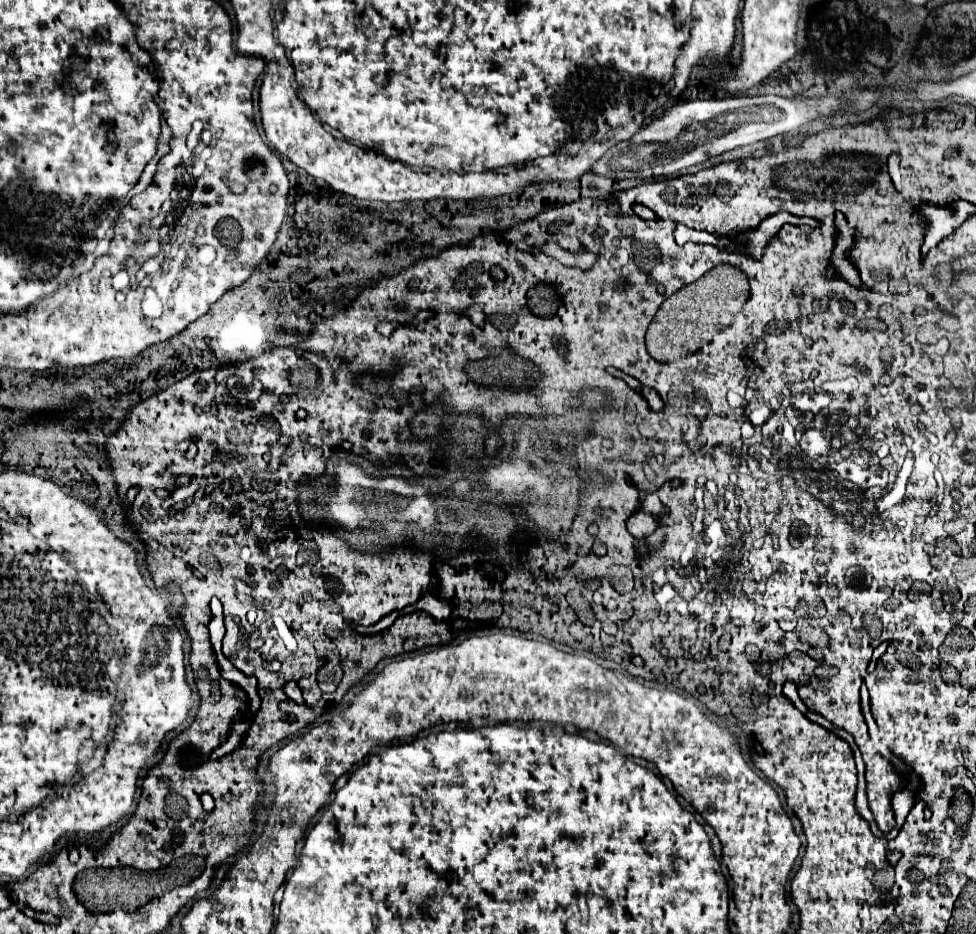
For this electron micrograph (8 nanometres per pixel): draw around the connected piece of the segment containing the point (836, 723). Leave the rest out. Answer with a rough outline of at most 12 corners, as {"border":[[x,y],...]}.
{"border":[[789,651],[777,667],[807,709],[875,751],[859,687],[869,657]]}

